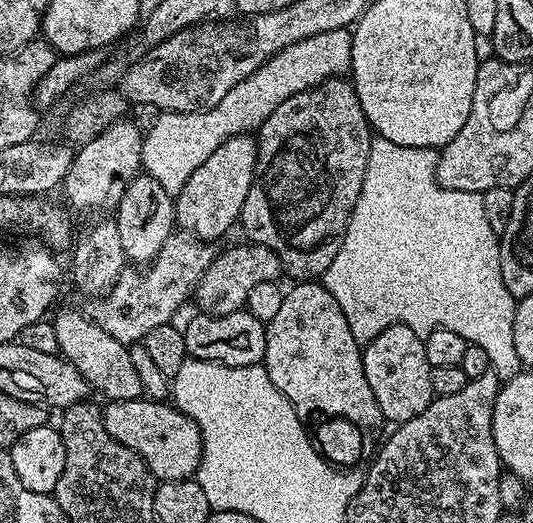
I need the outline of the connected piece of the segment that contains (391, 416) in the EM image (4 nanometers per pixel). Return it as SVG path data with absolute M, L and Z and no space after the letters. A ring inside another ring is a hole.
M395 324L378 338L374 338L362 348L362 366L366 374L366 382L370 382L370 390L374 390L374 398L380 407L380 415L385 421L393 420L393 425L405 424L410 418L422 414L426 406L434 398L430 386L432 367L426 362L426 346L421 333L410 330L405 324Z

